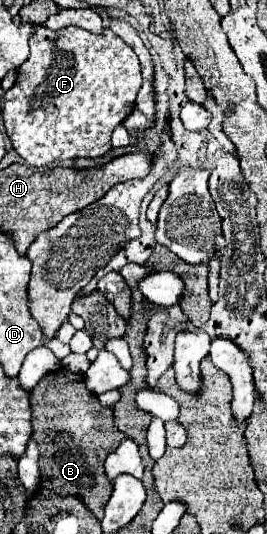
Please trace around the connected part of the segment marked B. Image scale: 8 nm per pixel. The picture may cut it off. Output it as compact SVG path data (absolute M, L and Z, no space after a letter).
M60 368L46 374L30 392L32 438L40 448L40 482L44 488L62 496L78 496L94 516L104 516L104 506L112 492L112 482L104 476L104 458L116 450L124 434L112 422L112 410L104 408L86 390L84 376Z

